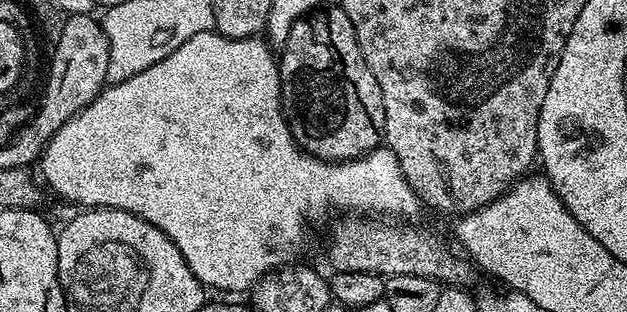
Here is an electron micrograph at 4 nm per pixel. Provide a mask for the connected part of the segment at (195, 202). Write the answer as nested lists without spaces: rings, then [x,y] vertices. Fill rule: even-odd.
[[[216,30],[212,32],[200,32],[195,34],[195,38],[187,38],[187,42],[183,42],[183,46],[179,46],[179,50],[175,50],[172,56],[163,58],[159,62],[155,62],[155,66],[147,66],[145,72],[135,74],[131,78],[126,80],[118,80],[110,83],[108,86],[102,88],[98,96],[94,98],[91,103],[85,107],[82,112],[75,113],[69,121],[67,121],[62,128],[57,131],[56,136],[51,138],[51,142],[46,146],[45,151],[41,153],[41,159],[39,161],[39,176],[42,181],[57,196],[62,196],[65,200],[70,200],[73,204],[81,204],[82,209],[87,208],[118,208],[124,212],[130,212],[135,214],[139,218],[143,218],[147,222],[151,222],[152,225],[157,226],[159,230],[163,230],[171,242],[175,242],[175,246],[179,250],[179,254],[183,254],[183,258],[187,262],[187,266],[195,274],[197,280],[201,281],[205,285],[206,289],[213,290],[218,288],[221,292],[245,292],[248,293],[252,289],[253,285],[257,284],[265,276],[268,276],[271,272],[276,272],[283,268],[296,265],[297,260],[301,256],[301,251],[305,248],[305,231],[308,230],[309,224],[313,224],[316,220],[324,218],[328,212],[345,212],[341,214],[372,214],[377,218],[413,218],[420,208],[423,208],[422,201],[419,199],[415,189],[409,184],[407,178],[403,174],[403,170],[399,166],[399,162],[395,158],[395,154],[387,146],[374,148],[372,152],[368,152],[365,156],[360,156],[358,160],[342,160],[340,162],[334,162],[331,160],[320,160],[318,156],[312,156],[310,152],[304,152],[301,147],[297,144],[297,139],[291,134],[288,122],[285,121],[285,111],[281,108],[281,69],[279,67],[278,57],[275,55],[274,49],[270,47],[264,39],[254,38],[248,36],[247,38],[227,38],[223,33]]]

